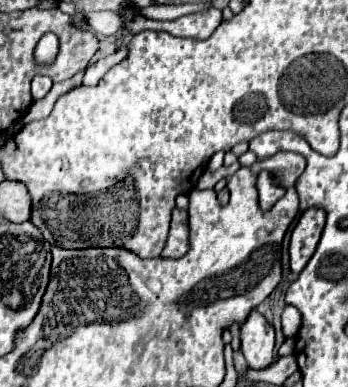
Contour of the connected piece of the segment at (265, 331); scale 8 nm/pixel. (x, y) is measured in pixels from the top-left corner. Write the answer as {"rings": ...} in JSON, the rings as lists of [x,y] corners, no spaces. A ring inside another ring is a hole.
{"rings":[[[256,309],[240,325],[240,341],[242,353],[252,369],[268,367],[274,361],[274,327]]]}

